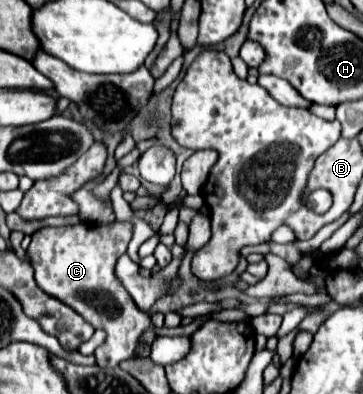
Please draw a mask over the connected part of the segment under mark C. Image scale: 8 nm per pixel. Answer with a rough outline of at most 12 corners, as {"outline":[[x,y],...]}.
{"outline":[[130,222],[42,228],[36,284],[106,342],[100,368],[132,358],[152,326],[114,274]]}

